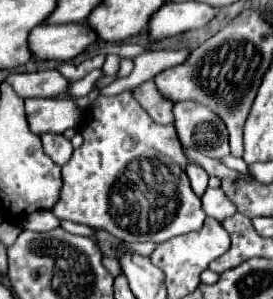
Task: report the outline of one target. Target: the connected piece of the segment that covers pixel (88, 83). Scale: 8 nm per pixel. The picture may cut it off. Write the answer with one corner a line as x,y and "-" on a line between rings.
92,71
92,73
88,73
86,77
70,83
70,87
68,87
68,97
74,97
74,99
76,99
76,97
88,95
88,93
94,89
94,83
96,83
98,77
102,77
102,71

